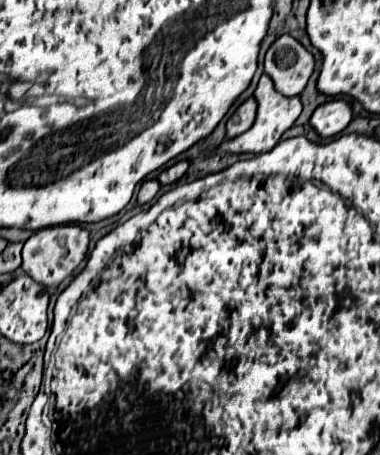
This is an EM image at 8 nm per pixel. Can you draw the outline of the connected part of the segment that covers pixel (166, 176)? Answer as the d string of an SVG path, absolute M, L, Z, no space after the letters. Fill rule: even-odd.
M183 159L183 161L177 161L175 165L171 165L171 167L167 167L167 169L163 169L161 173L159 173L159 183L161 185L169 185L169 183L175 183L185 171L189 169L189 161L187 159Z

